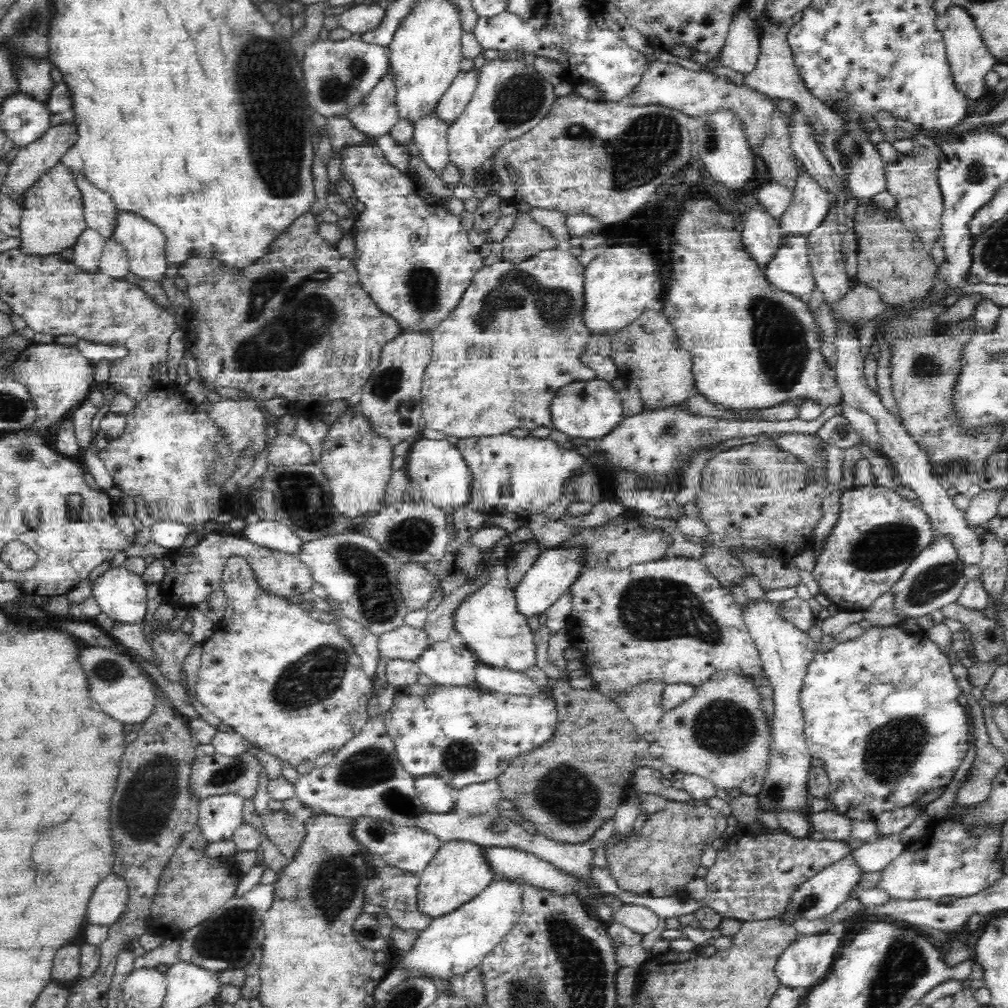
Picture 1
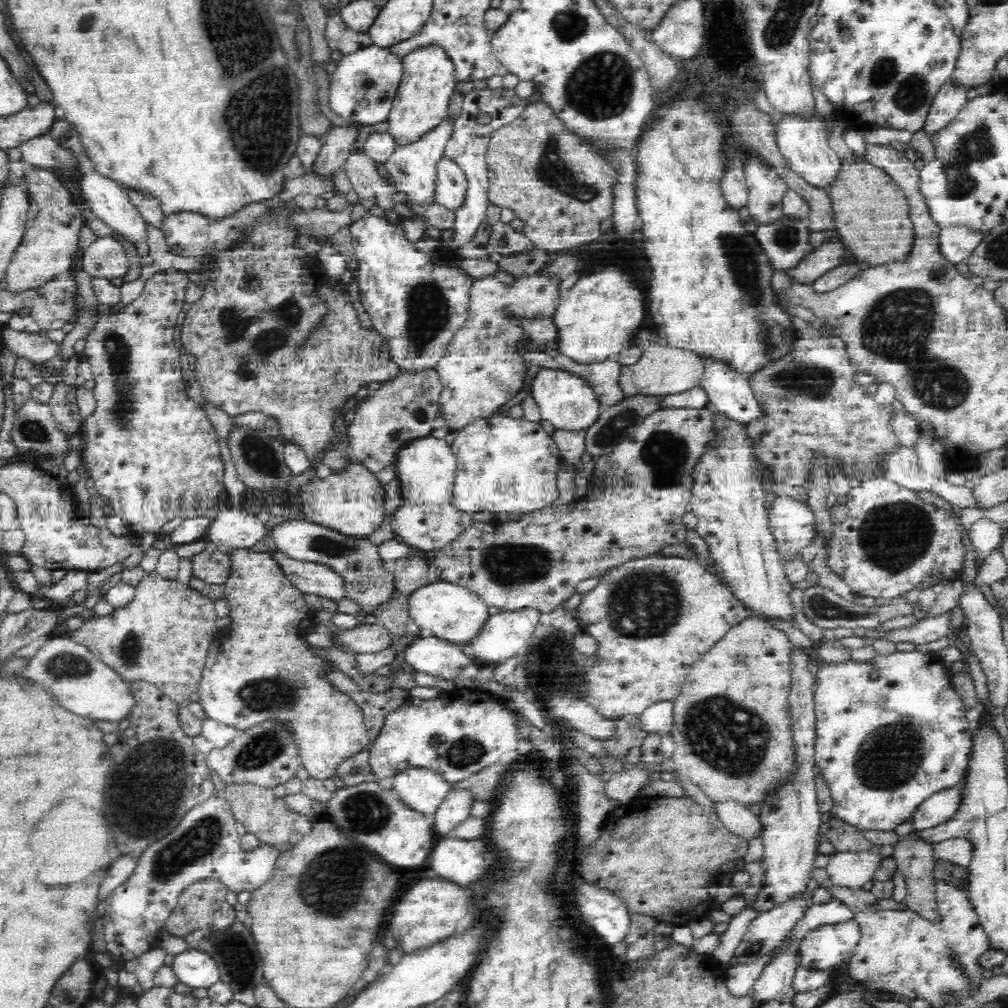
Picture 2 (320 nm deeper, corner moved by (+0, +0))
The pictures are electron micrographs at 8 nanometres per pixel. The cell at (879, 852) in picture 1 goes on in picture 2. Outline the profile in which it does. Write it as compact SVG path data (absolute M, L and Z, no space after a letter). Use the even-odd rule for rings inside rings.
M875 849L870 851L860 852L838 852L830 856L829 863L825 870L828 873L828 877L832 879L832 883L838 886L844 886L848 888L862 888L862 885L869 880L872 880L876 874L878 866L882 862L882 856L878 854Z

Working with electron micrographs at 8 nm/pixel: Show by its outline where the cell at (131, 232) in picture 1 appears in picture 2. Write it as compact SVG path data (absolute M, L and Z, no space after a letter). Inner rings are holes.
M94 171L90 174L84 174L79 178L79 191L81 192L88 208L92 210L92 214L102 220L110 230L114 230L114 234L120 234L124 236L124 240L128 244L138 244L138 242L144 242L148 237L148 224L141 216L141 213L136 206L130 203L130 197L126 192L126 188L123 188L114 180L110 180L98 172Z

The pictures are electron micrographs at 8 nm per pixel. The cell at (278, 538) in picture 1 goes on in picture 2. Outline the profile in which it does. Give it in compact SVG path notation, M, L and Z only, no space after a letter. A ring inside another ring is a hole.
M231 507L220 511L212 519L204 539L212 541L216 547L225 552L229 548L252 548L254 544L262 542L268 536L270 532L266 528L266 523L257 517L255 511Z

